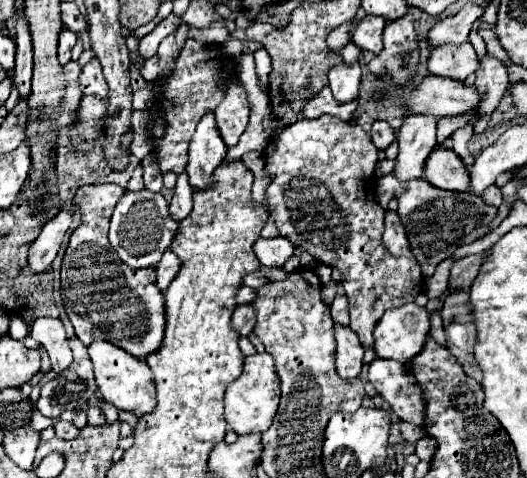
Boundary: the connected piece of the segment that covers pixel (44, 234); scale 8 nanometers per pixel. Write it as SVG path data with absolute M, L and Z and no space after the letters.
M59 212L41 228L41 234L29 244L27 262L33 272L45 272L51 268L53 258L61 246L63 234L69 230L69 226L71 226L71 214Z

